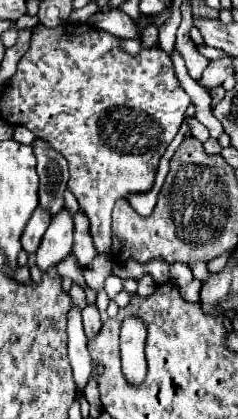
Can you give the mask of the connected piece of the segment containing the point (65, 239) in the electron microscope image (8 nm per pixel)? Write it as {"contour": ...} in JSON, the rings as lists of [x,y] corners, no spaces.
{"contour":[[[62,209],[60,215],[56,215],[56,219],[52,219],[52,223],[46,229],[42,243],[36,251],[36,265],[42,273],[48,267],[54,267],[56,263],[64,261],[70,255],[72,237],[74,237],[72,215],[66,209]]]}

